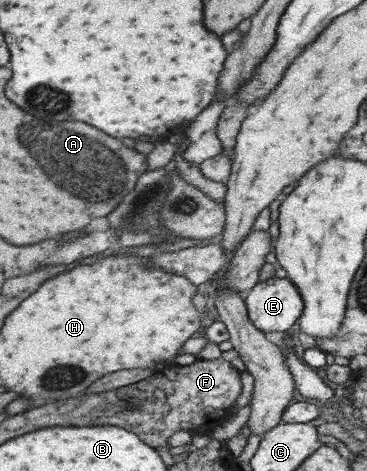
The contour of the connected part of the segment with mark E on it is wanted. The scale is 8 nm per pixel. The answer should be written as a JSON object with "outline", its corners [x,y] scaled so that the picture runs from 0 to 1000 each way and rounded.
{"outline":[[[733,590],[700,599],[662,626],[676,675],[714,705],[787,699],[828,658],[807,605],[782,590]]]}

